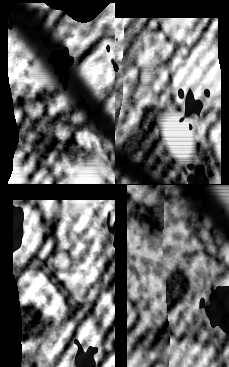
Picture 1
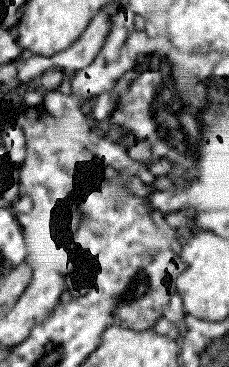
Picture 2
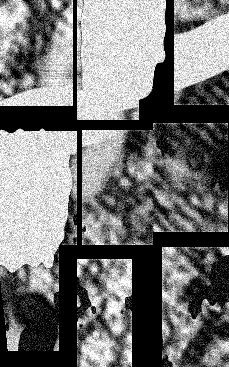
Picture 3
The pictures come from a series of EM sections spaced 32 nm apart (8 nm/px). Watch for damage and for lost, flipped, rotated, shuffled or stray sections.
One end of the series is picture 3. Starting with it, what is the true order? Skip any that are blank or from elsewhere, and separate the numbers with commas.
3, 2, 1

